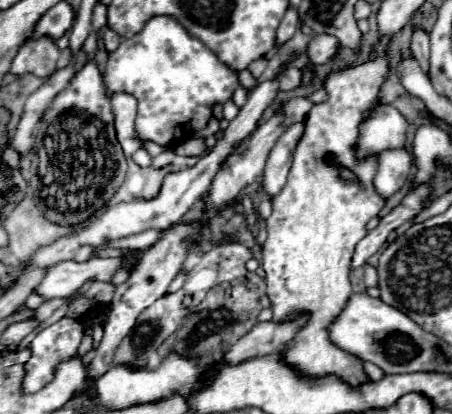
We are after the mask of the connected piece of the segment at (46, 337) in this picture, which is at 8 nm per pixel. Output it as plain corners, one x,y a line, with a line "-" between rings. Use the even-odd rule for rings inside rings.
62,317
32,339
32,357
26,363
26,377
22,383
24,393
38,393
54,377
54,367
76,353
84,329
86,323
82,323
82,319

